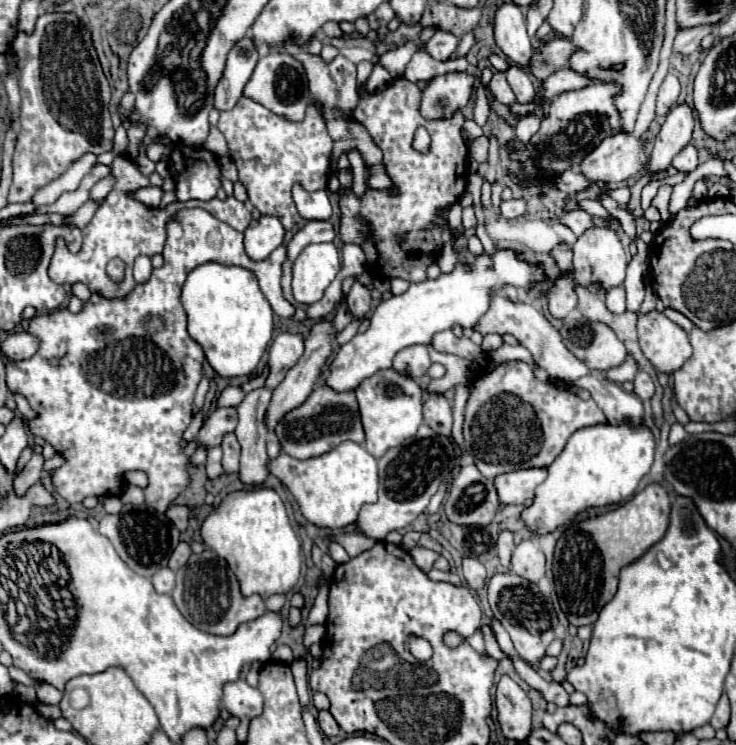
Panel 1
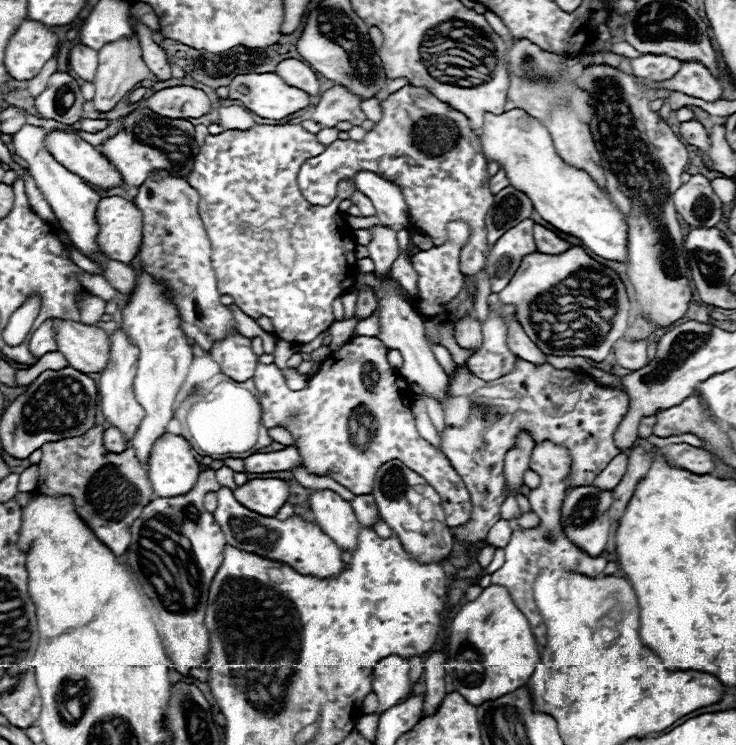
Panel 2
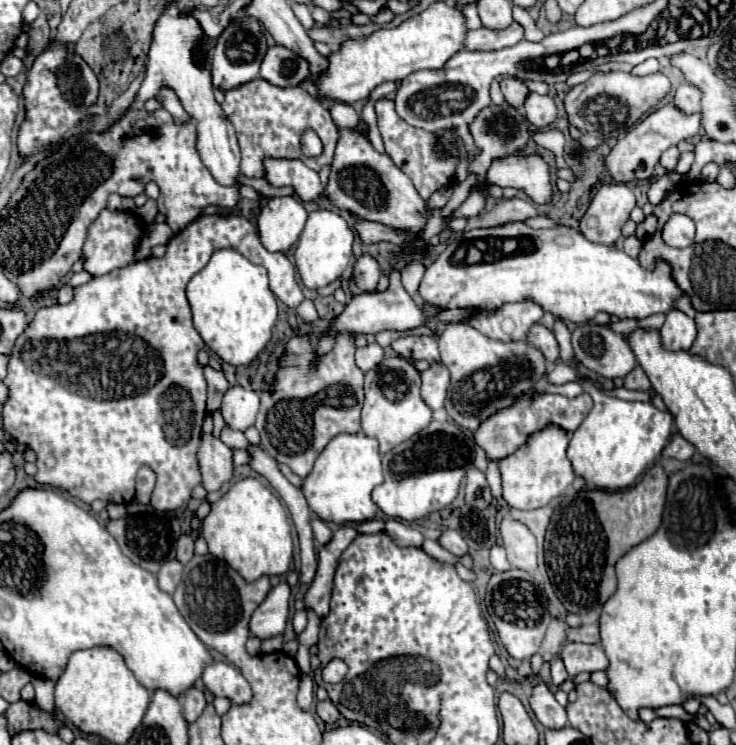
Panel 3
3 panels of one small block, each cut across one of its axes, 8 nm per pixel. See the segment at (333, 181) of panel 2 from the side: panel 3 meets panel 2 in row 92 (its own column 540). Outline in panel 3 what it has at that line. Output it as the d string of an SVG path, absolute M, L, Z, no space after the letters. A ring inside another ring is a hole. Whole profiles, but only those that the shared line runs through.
M532 390L520 396L520 400L512 404L512 408L502 408L500 412L496 412L496 416L490 416L488 420L484 420L484 424L480 424L480 428L474 432L474 442L486 452L488 460L498 462L508 458L512 452L516 452L516 448L526 444L528 436L532 436L534 432L540 432L548 424L556 424L566 432L574 432L580 426L580 422L588 416L590 410L592 410L592 398L586 392L570 400L560 394L536 394Z

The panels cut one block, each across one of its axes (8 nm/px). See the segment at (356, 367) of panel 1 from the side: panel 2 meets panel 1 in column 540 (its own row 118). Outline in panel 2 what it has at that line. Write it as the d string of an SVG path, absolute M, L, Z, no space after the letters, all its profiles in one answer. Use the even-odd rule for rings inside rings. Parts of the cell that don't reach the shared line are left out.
M250 72L250 74L238 74L232 78L232 82L228 84L230 88L230 96L234 100L240 100L248 110L252 110L254 114L262 116L262 118L272 118L272 120L282 120L302 108L306 108L310 104L310 96L308 92L296 88L296 86L288 86L276 72Z

